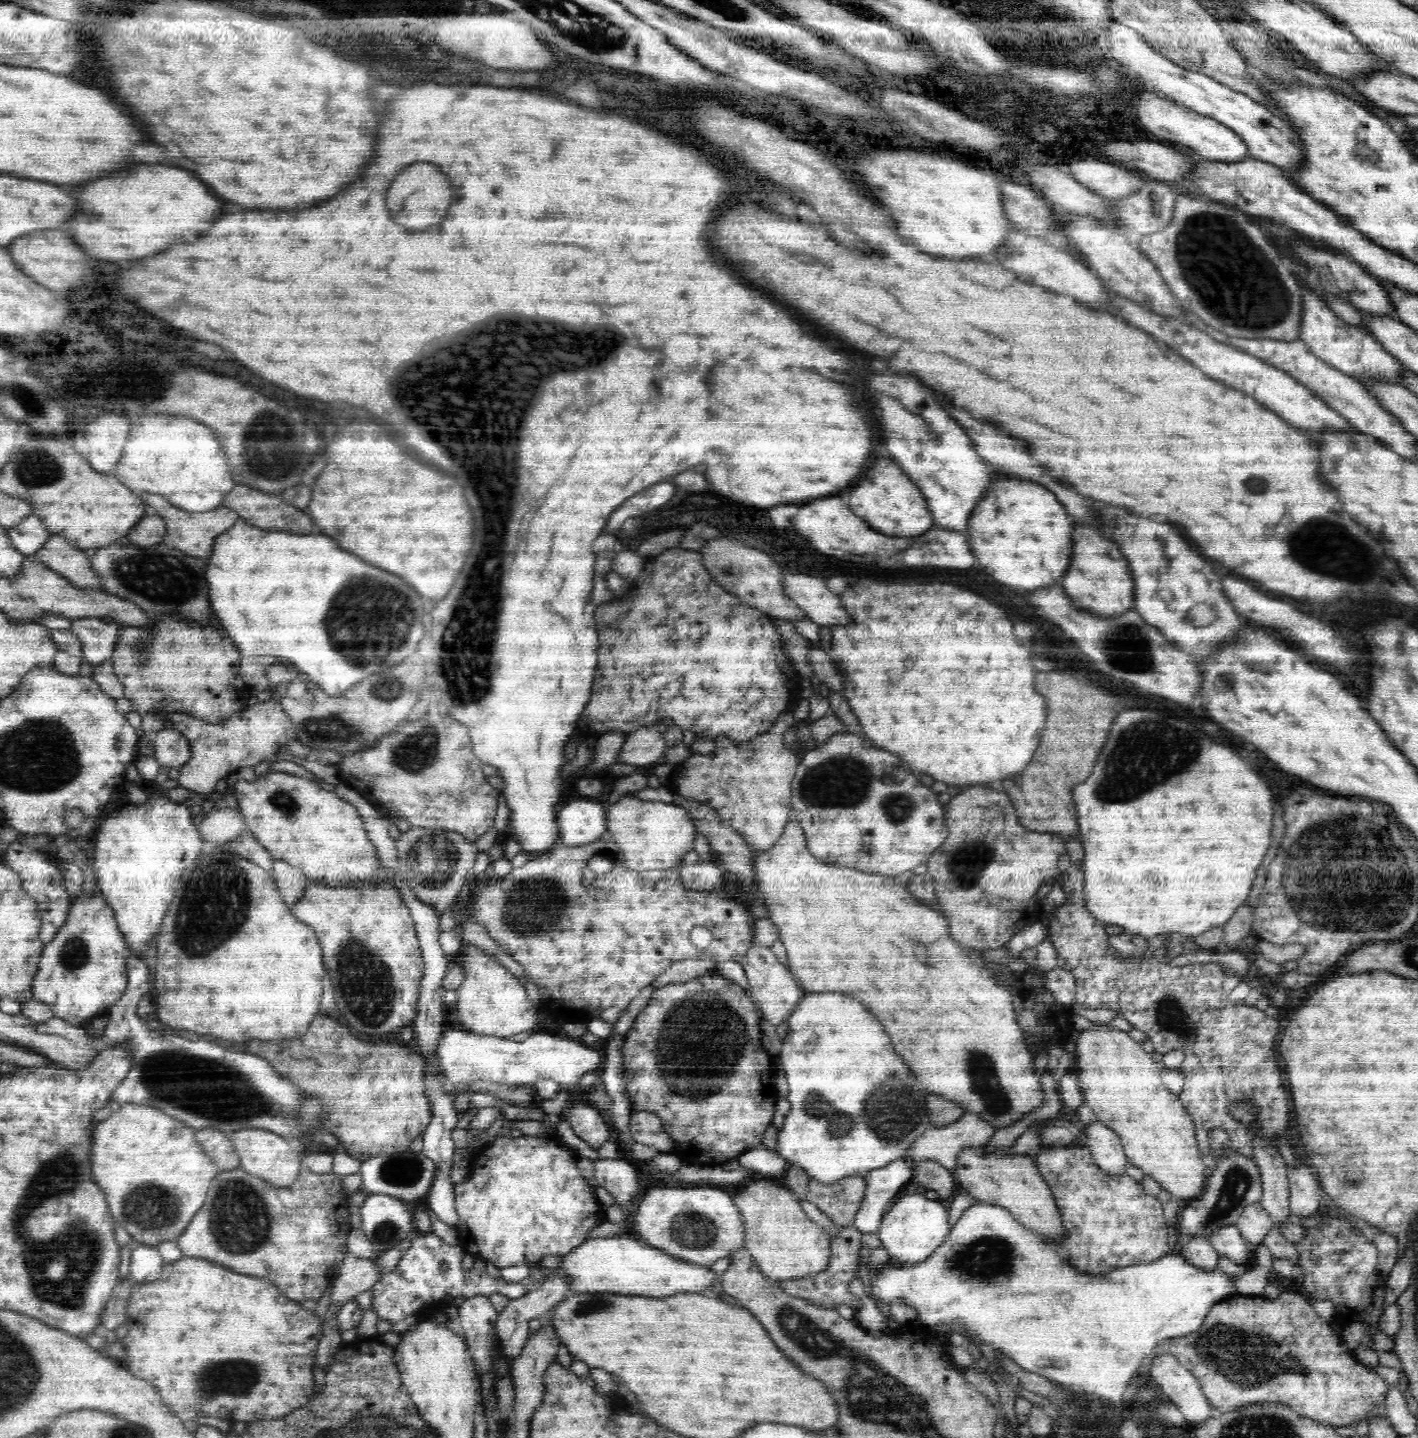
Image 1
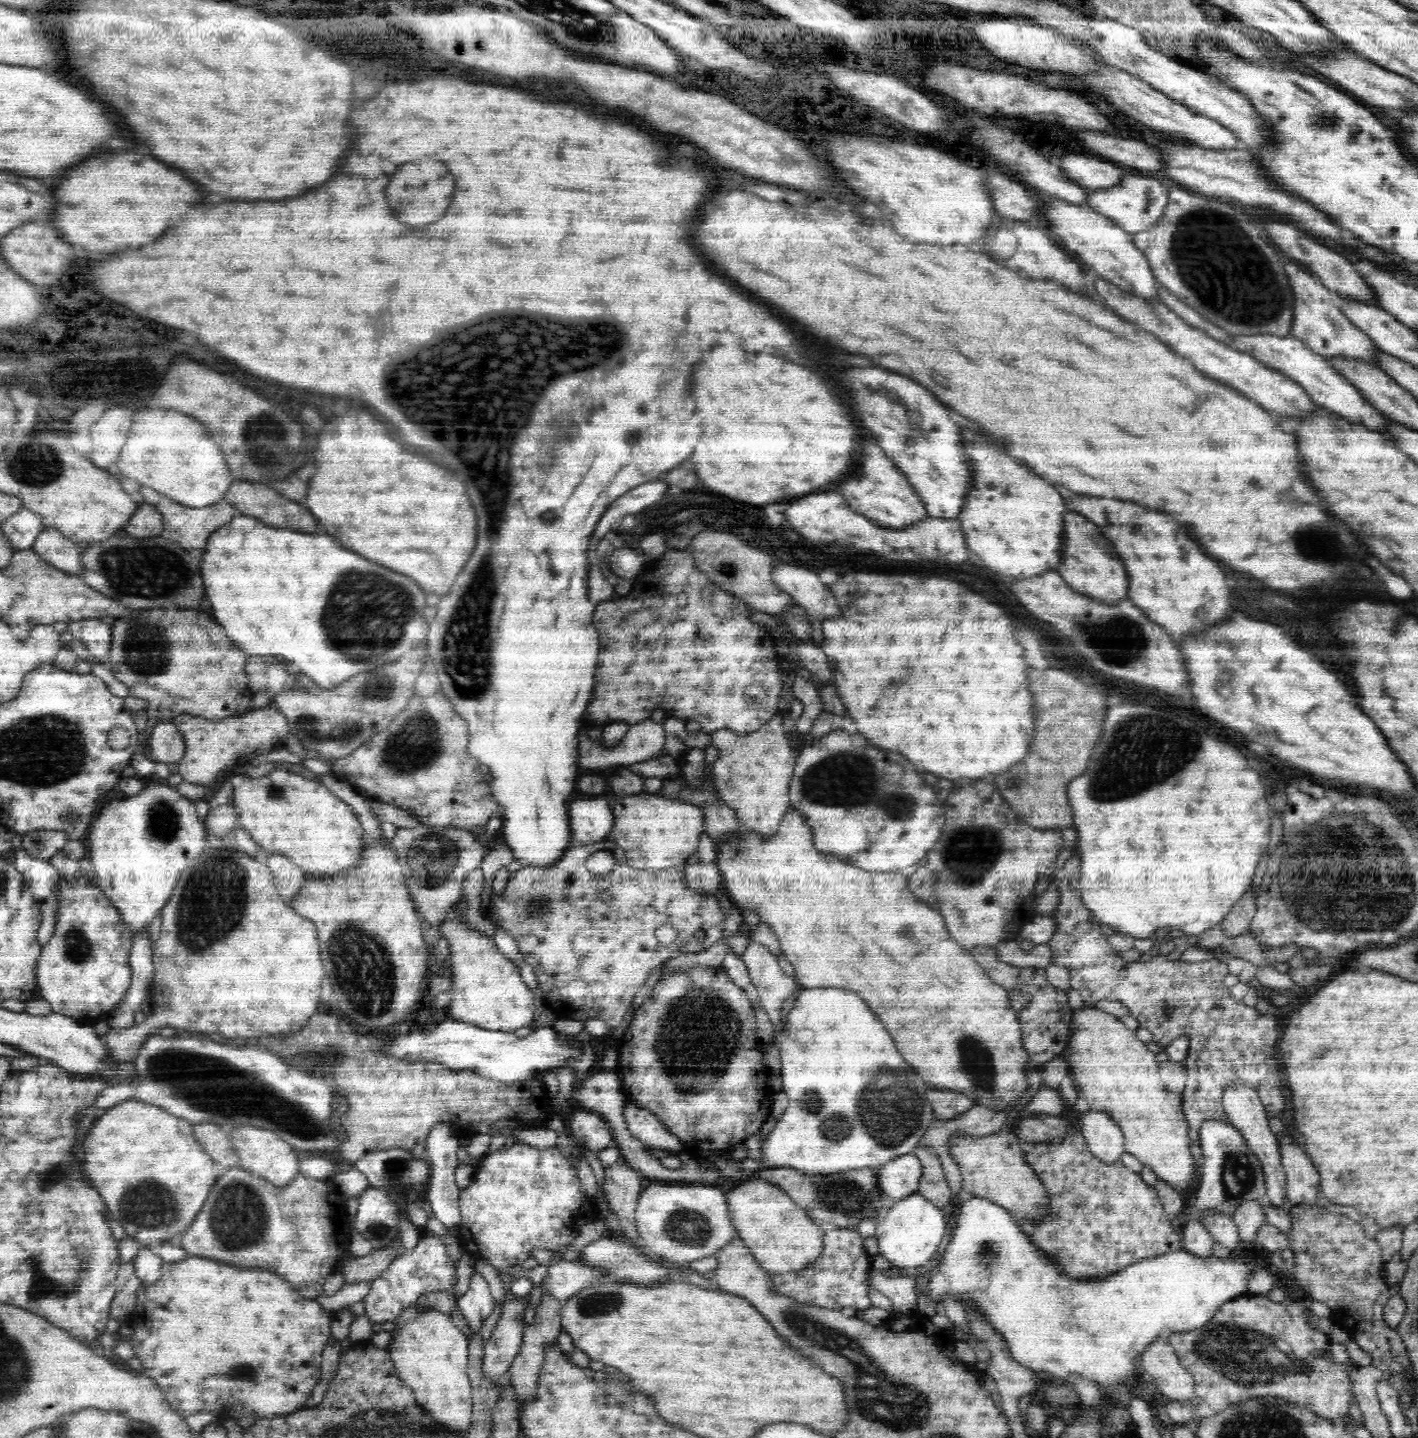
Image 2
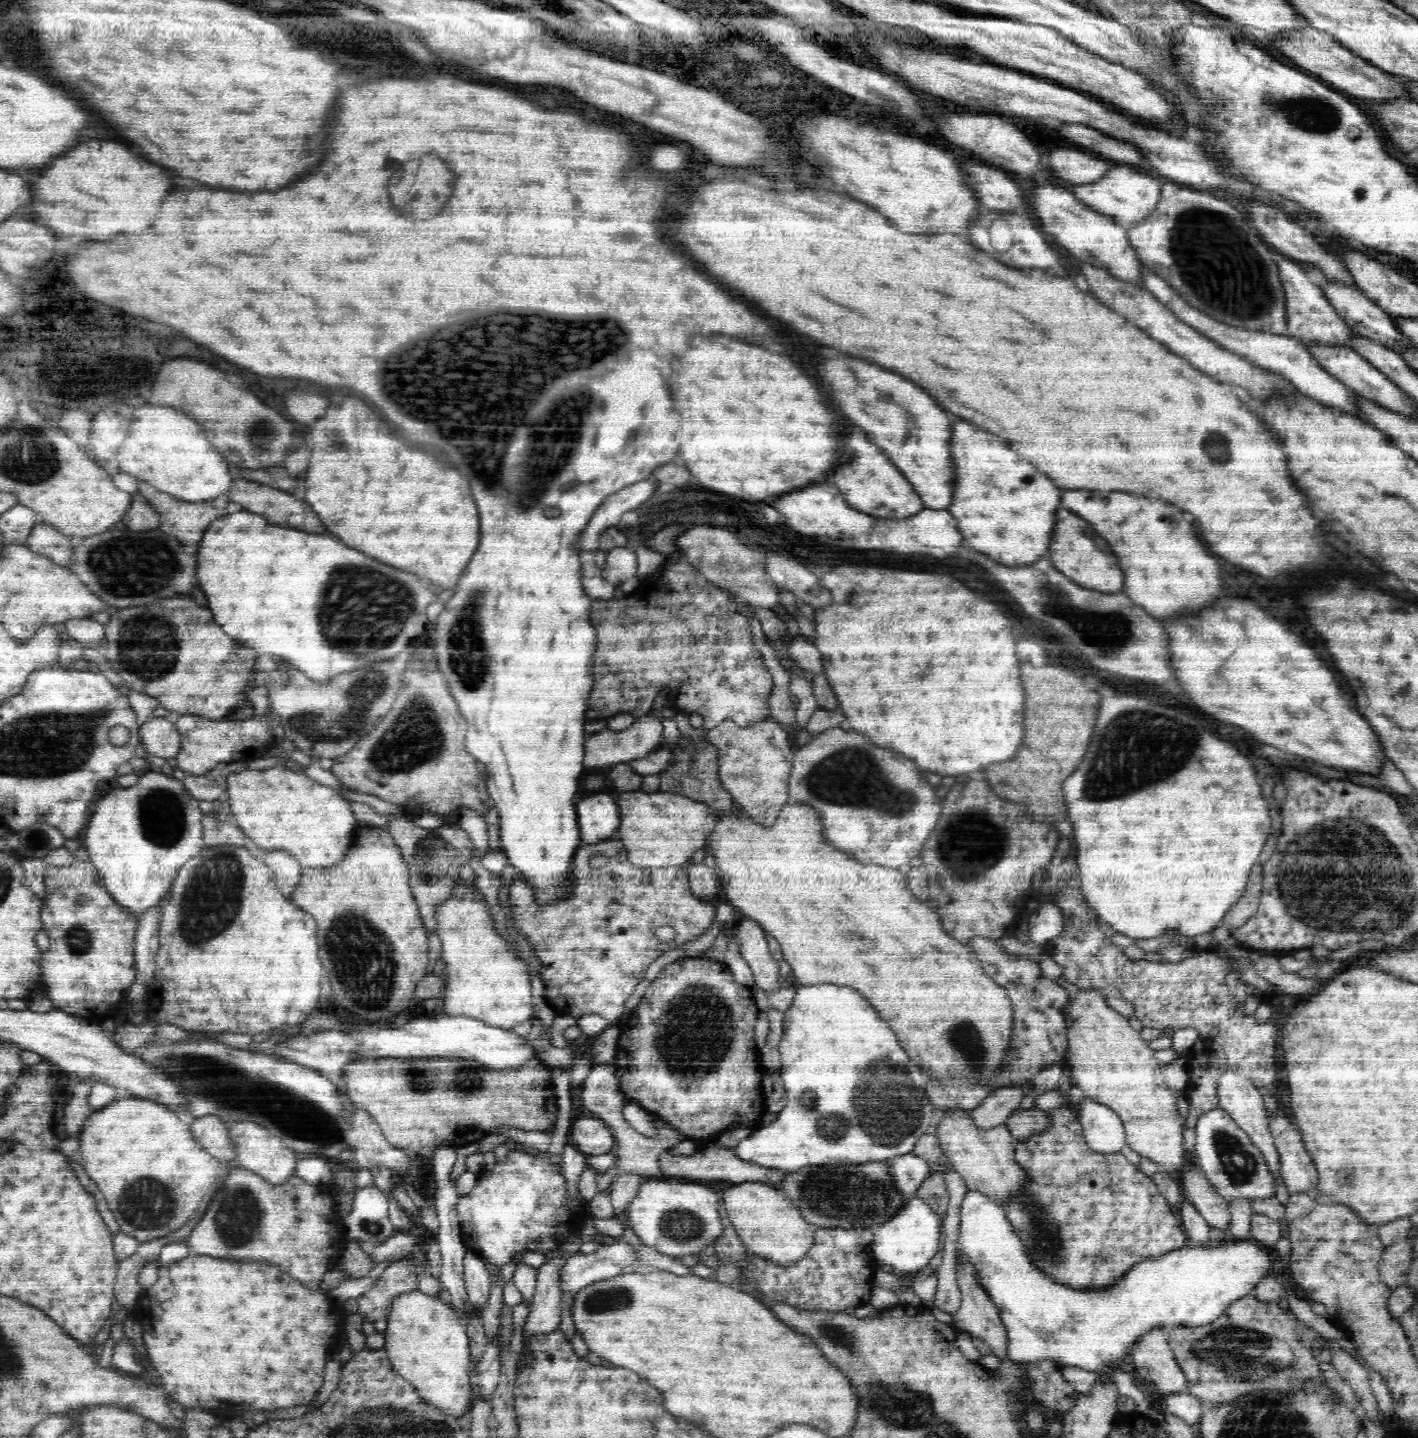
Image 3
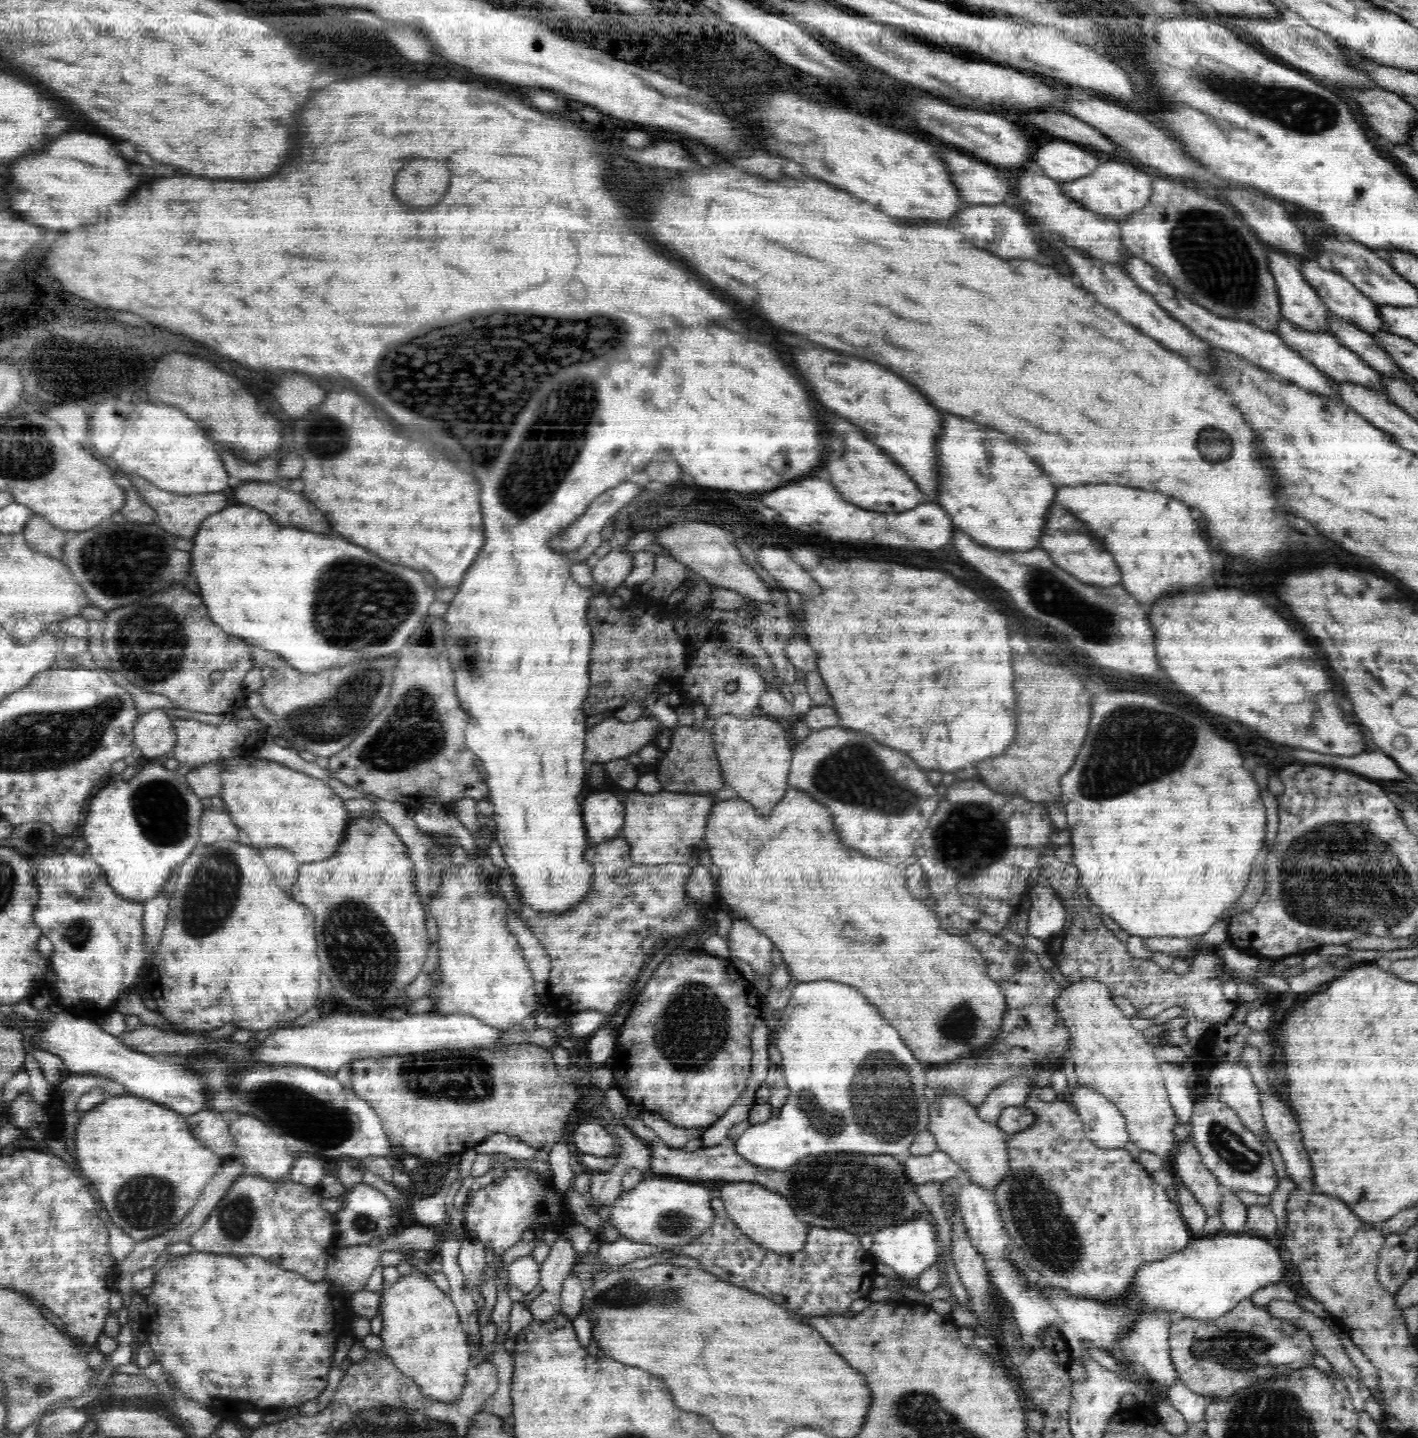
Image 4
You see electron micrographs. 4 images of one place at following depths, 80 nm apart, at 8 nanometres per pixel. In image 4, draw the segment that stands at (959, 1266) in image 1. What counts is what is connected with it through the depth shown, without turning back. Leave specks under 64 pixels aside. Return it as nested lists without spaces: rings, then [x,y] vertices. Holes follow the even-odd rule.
[[[962,1181],[959,1186],[960,1194],[958,1198],[959,1210],[966,1229],[966,1234],[970,1239],[970,1244],[981,1256],[983,1256],[984,1270],[988,1276],[989,1283],[993,1286],[997,1298],[1005,1302],[1011,1315],[1014,1317],[1016,1326],[1021,1334],[1021,1350],[1030,1354],[1032,1350],[1042,1348],[1044,1330],[1046,1328],[1057,1328],[1061,1335],[1067,1340],[1067,1346],[1070,1346],[1071,1358],[1079,1360],[1080,1358],[1091,1358],[1086,1349],[1086,1342],[1093,1342],[1094,1346],[1104,1350],[1112,1351],[1118,1347],[1118,1340],[1122,1334],[1126,1334],[1134,1320],[1138,1318],[1140,1312],[1144,1310],[1165,1310],[1174,1319],[1182,1317],[1197,1318],[1198,1320],[1212,1320],[1218,1318],[1226,1312],[1230,1312],[1241,1300],[1250,1299],[1252,1294],[1259,1288],[1272,1283],[1280,1283],[1280,1278],[1284,1276],[1286,1265],[1279,1256],[1278,1245],[1276,1241],[1256,1236],[1254,1234],[1230,1234],[1221,1232],[1213,1237],[1202,1236],[1195,1238],[1186,1248],[1173,1252],[1166,1257],[1166,1260],[1143,1264],[1138,1269],[1135,1277],[1131,1280],[1131,1289],[1125,1299],[1118,1301],[1102,1302],[1090,1297],[1074,1297],[1068,1291],[1050,1285],[1042,1285],[1041,1289],[1036,1286],[1030,1286],[1023,1278],[1022,1273],[1014,1268],[1010,1261],[1010,1251],[1014,1244],[1010,1242],[1010,1237],[1004,1228],[1004,1221],[1000,1215],[1000,1209],[996,1205],[996,1195],[993,1191],[986,1191],[980,1185],[972,1184],[969,1181]]]

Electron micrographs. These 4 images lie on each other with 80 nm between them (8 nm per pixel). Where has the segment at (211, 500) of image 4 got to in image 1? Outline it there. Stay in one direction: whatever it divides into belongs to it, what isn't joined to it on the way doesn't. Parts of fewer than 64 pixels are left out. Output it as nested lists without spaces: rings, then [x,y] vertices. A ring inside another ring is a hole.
[[[144,492],[140,494],[140,497],[148,506],[149,510],[164,519],[166,534],[163,542],[166,544],[166,547],[180,550],[194,558],[204,558],[204,560],[208,560],[212,557],[214,540],[216,540],[220,534],[226,532],[226,530],[230,530],[239,519],[237,512],[223,505],[208,512],[186,512],[174,506],[169,499],[158,493]]]

